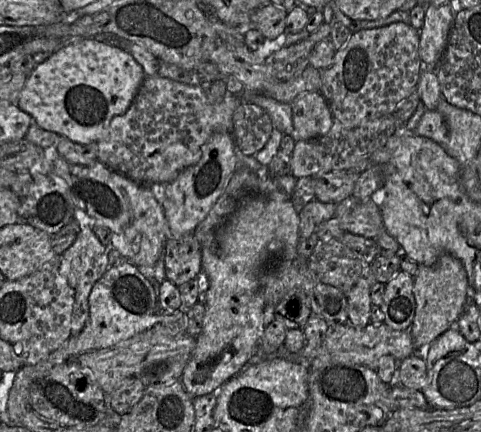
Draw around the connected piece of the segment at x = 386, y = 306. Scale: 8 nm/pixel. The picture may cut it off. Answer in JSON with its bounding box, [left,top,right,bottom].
[380,270,416,331]

